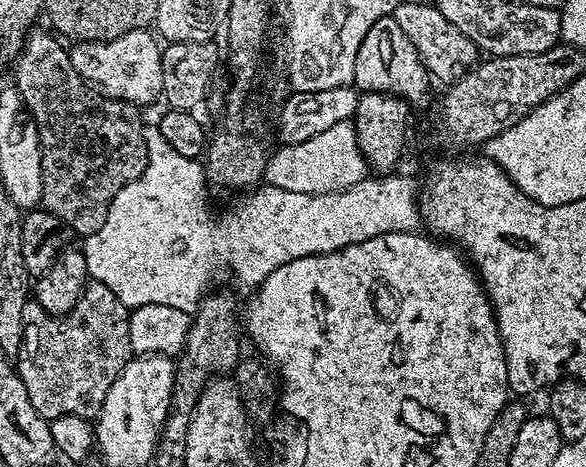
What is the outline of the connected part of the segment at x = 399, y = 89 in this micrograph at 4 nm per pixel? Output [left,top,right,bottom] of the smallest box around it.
[354,16,429,103]

